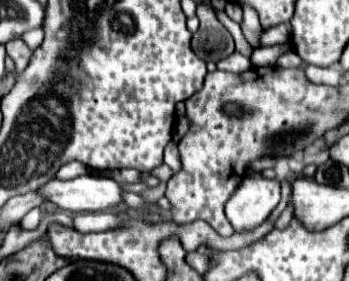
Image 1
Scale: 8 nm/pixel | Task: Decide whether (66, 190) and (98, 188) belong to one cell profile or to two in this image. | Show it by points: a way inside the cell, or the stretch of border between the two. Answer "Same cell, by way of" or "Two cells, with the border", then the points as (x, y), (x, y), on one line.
Same cell, by way of (82, 186)

